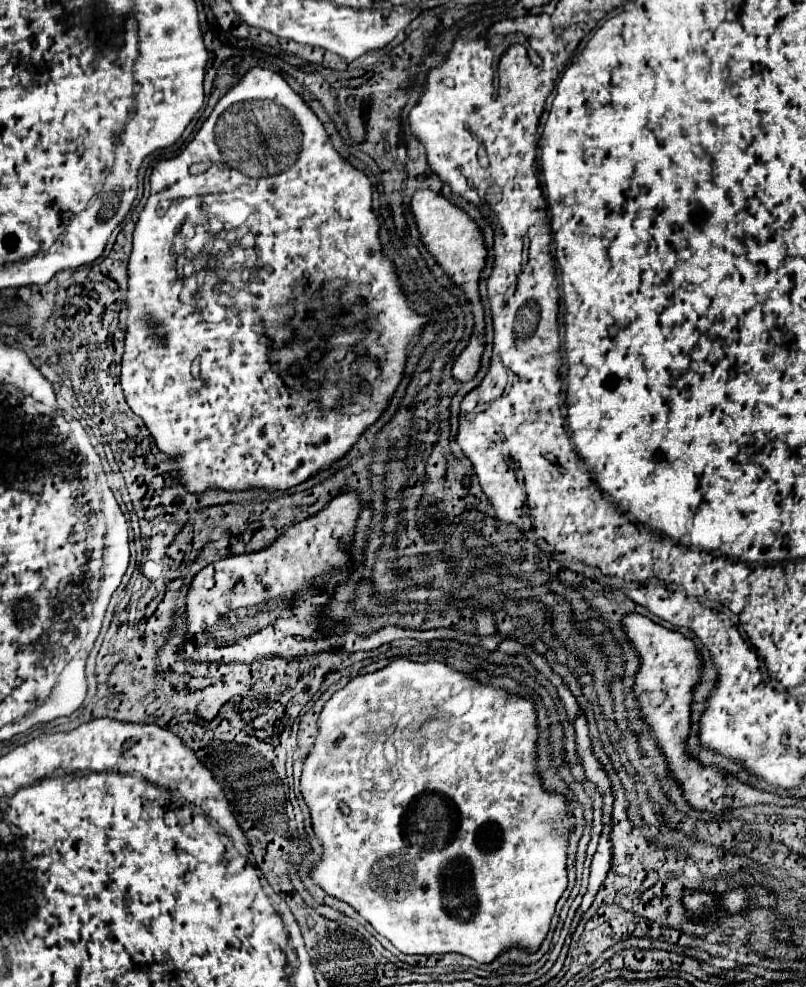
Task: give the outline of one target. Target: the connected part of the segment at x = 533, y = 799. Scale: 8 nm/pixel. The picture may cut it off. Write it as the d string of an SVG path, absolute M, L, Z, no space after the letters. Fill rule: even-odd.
M396 659L396 661L392 661L390 665L386 665L384 669L376 671L376 673L368 673L368 675L352 679L346 687L336 691L332 695L332 699L324 705L324 709L320 713L320 733L318 733L318 739L316 739L314 747L310 749L306 761L304 761L304 771L302 771L302 779L300 779L300 793L304 795L304 799L306 799L308 807L310 807L314 833L316 833L316 837L324 845L322 861L312 871L314 883L318 883L326 893L330 893L330 895L350 903L382 937L386 937L402 953L410 953L410 955L442 955L442 953L456 951L456 953L462 953L462 955L468 955L468 957L476 959L478 963L490 963L502 949L512 947L512 945L522 945L522 947L528 947L530 951L536 951L540 947L542 939L548 933L556 901L560 899L560 895L564 893L566 883L568 883L568 879L566 879L566 837L564 837L564 833L570 833L570 827L572 827L572 823L570 823L570 809L566 807L566 801L560 795L544 791L544 787L540 785L540 779L534 775L536 737L538 737L538 733L536 733L536 713L534 713L532 701L528 701L524 697L510 697L502 689L484 687L484 685L476 683L472 677L468 677L468 675L464 675L460 671L448 669L442 663L414 663L414 661L408 661L408 659Z

